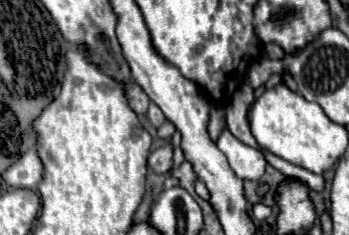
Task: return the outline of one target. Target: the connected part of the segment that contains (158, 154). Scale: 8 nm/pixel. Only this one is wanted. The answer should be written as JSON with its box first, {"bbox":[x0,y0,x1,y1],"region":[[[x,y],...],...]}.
{"bbox":[148,144,172,174],"region":[[[166,144],[166,146],[160,146],[158,150],[150,152],[148,156],[148,168],[156,174],[164,174],[168,172],[172,166],[172,146]]]}

